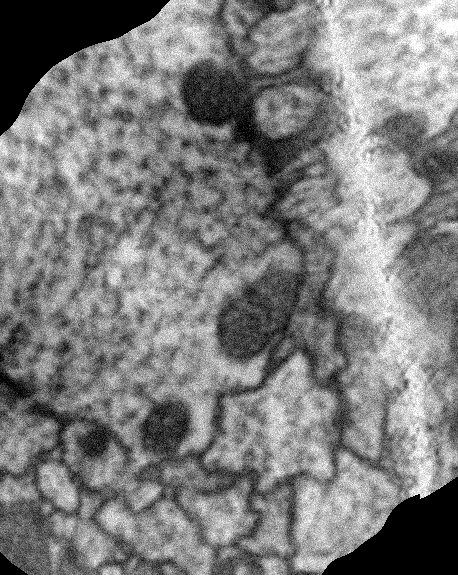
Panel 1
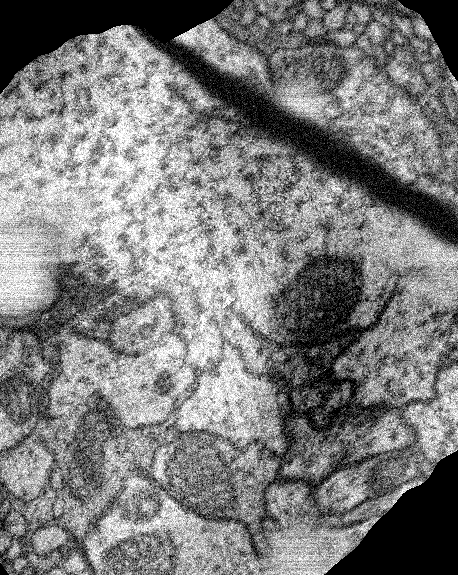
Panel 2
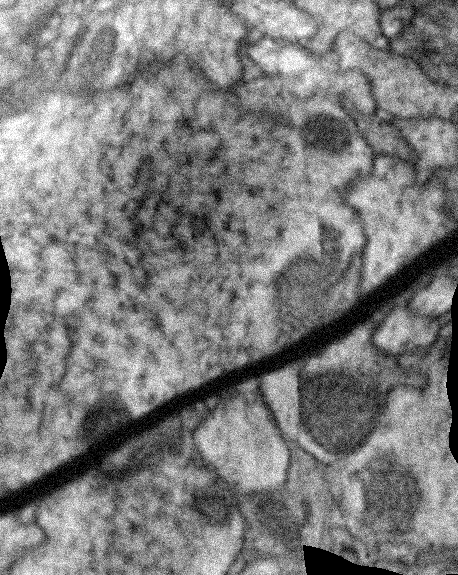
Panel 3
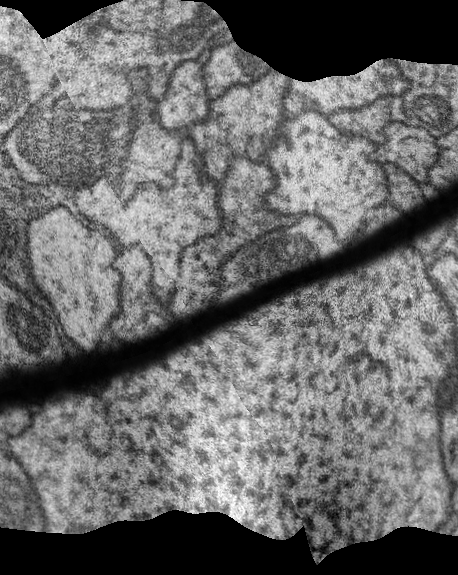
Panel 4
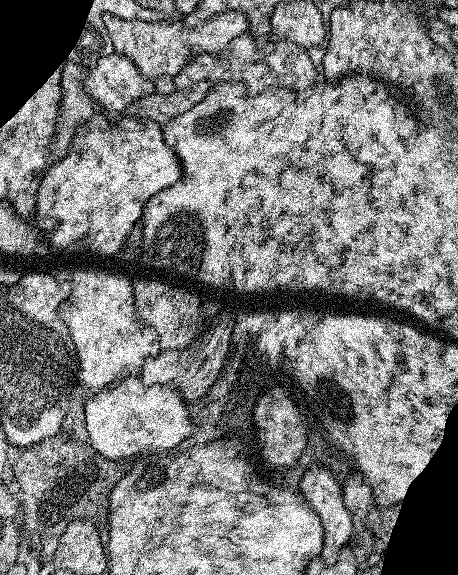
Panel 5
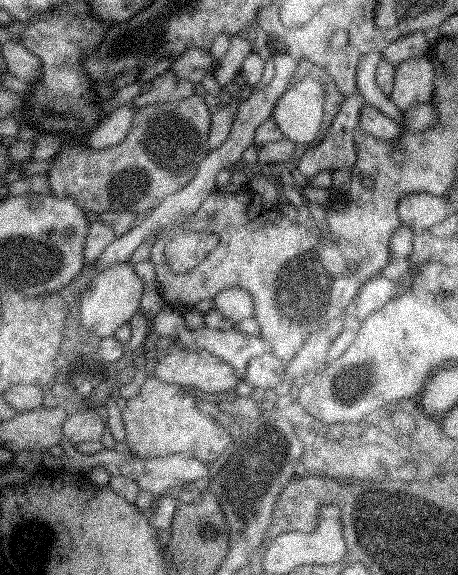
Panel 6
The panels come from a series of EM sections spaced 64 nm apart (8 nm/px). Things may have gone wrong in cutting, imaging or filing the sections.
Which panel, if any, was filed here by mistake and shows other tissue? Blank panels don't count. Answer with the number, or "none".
6

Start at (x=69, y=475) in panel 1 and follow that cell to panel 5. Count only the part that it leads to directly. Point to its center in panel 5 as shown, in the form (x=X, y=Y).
(x=303, y=23)

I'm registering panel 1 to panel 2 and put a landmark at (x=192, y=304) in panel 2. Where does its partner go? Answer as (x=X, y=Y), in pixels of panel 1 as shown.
(x=262, y=237)

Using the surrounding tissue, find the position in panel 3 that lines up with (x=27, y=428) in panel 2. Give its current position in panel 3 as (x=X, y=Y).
(x=236, y=525)

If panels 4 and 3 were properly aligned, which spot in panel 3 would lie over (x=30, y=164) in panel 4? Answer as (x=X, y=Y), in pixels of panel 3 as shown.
(x=314, y=441)

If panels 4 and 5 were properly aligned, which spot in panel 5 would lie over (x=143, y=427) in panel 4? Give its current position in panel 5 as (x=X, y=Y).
(x=398, y=398)

